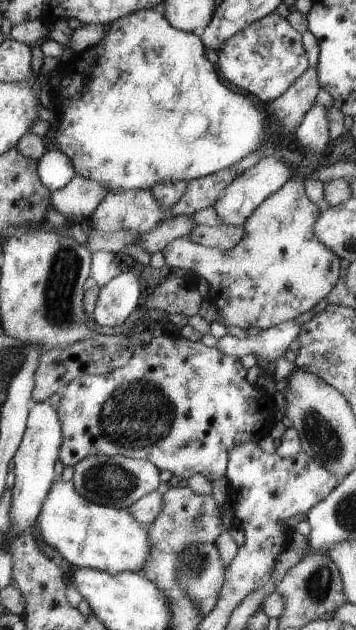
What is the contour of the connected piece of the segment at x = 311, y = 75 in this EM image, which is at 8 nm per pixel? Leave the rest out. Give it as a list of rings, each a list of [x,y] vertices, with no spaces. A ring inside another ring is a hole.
[[[308,30],[302,35],[310,67],[293,83],[292,87],[289,87],[288,91],[285,91],[284,95],[281,95],[276,102],[270,103],[273,114],[277,115],[285,135],[296,131],[307,111],[313,107],[317,93],[322,89],[317,68],[320,55],[318,40]]]

